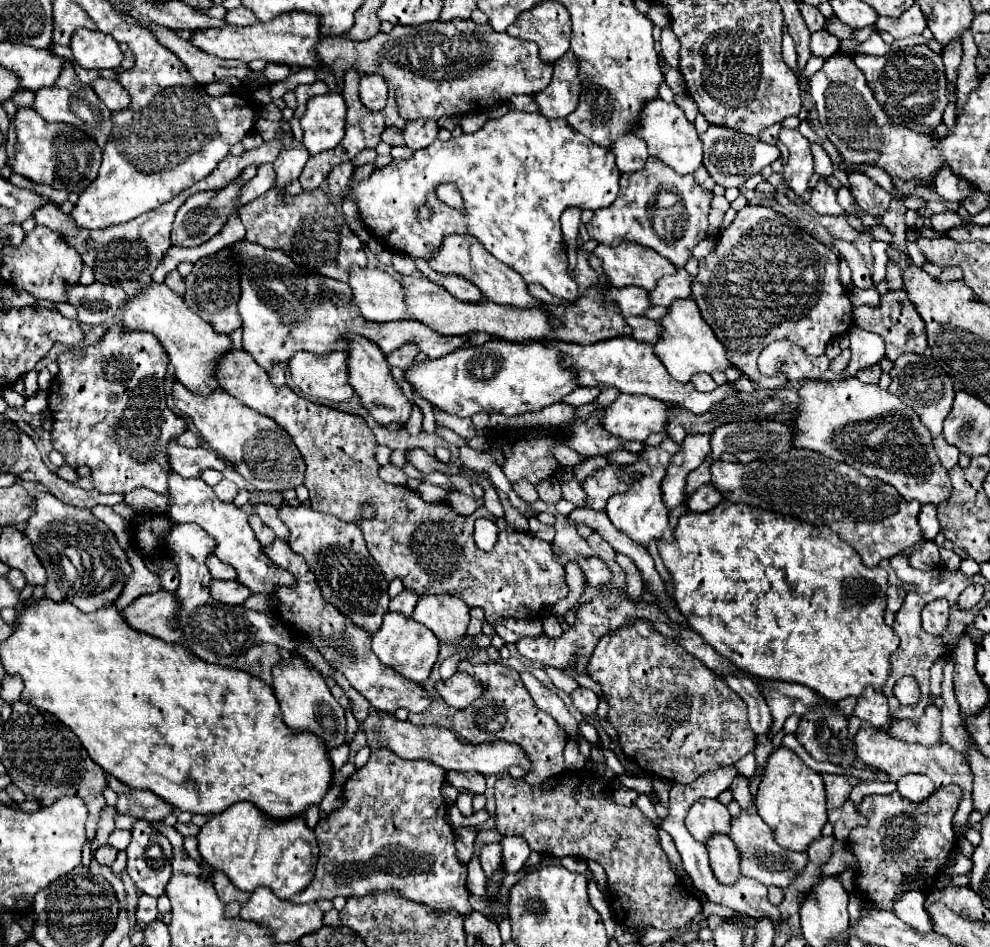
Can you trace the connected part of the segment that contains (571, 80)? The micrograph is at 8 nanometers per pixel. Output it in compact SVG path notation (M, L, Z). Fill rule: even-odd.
M568 50L562 58L554 62L554 76L548 88L534 96L538 104L538 114L548 120L566 118L570 112L576 110L578 98L584 86L578 78L578 64L572 50Z

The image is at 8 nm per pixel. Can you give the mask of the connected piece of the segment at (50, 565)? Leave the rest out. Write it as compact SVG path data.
M38 492L34 500L36 512L30 516L24 536L32 542L48 574L44 596L52 602L72 602L82 612L96 612L110 606L120 596L120 588L132 568L112 532L90 510L64 504L50 492Z

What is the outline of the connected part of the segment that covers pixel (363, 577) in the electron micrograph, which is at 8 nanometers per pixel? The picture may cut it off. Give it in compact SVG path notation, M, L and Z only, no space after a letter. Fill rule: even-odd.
M282 506L278 508L278 518L288 526L290 548L300 554L314 576L320 576L320 590L328 602L332 602L340 612L354 620L360 628L370 634L382 624L382 616L388 610L388 582L384 580L380 566L370 556L362 532L356 524L346 524L334 516L314 512L310 506Z

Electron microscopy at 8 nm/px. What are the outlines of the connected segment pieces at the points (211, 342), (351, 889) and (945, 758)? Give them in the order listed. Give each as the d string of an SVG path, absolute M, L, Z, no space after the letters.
M152 282L142 292L128 298L124 306L124 324L126 330L150 332L160 340L164 352L170 358L170 364L176 370L176 380L186 388L192 388L200 394L208 394L220 388L216 380L216 360L220 360L220 356L232 348L230 338L216 334L212 326L188 310L182 296L178 296L166 284Z
M386 748L370 752L364 768L356 770L346 782L346 802L338 812L320 820L314 834L320 848L314 880L310 886L290 898L294 904L310 904L318 900L332 900L336 896L366 896L372 892L396 892L398 896L426 904L434 910L456 910L464 918L472 914L466 888L466 866L460 864L452 840L452 828L446 822L446 802L440 794L444 784L444 768L430 760L400 760Z
M860 724L860 730L854 738L856 742L856 756L860 762L864 762L866 766L876 766L882 772L886 772L890 776L892 782L896 782L900 776L904 774L926 774L928 778L932 778L934 784L958 784L962 788L963 801L959 804L958 809L952 820L956 837L961 839L964 833L969 829L968 818L973 809L972 805L972 770L968 760L960 760L960 756L956 756L956 752L952 752L952 748L948 748L948 744L940 742L936 744L936 748L924 748L920 744L910 744L898 738L892 738L884 728L872 728L872 724Z

